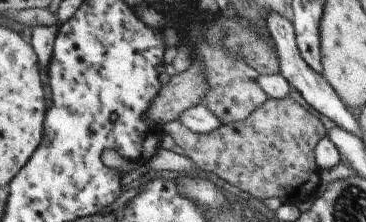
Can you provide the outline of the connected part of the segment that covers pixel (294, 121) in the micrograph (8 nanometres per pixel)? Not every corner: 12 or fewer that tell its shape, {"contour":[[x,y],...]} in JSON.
{"contour":[[290,97],[211,133],[162,130],[197,167],[301,205],[327,131]]}

